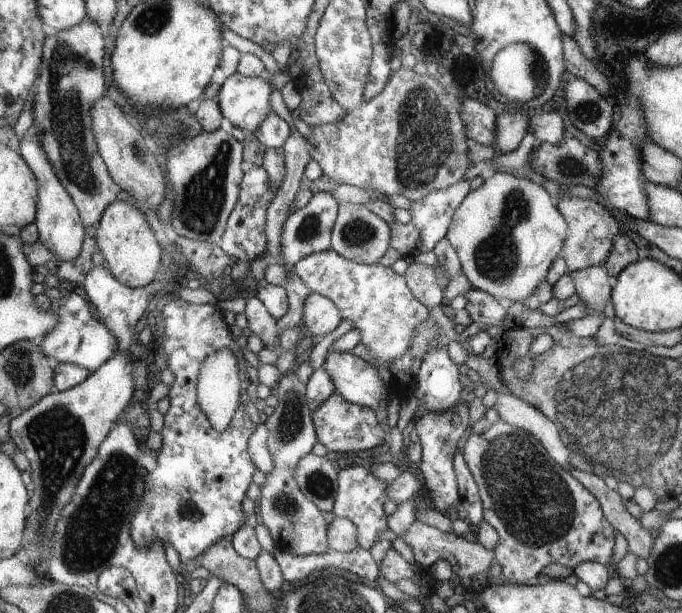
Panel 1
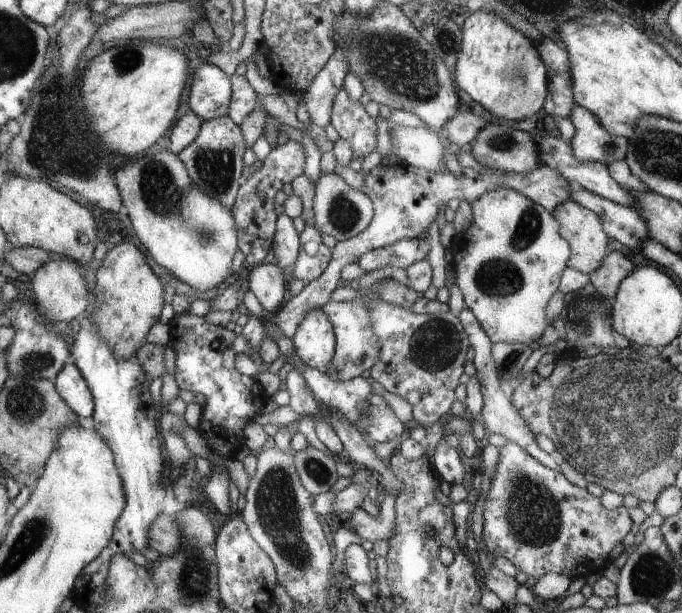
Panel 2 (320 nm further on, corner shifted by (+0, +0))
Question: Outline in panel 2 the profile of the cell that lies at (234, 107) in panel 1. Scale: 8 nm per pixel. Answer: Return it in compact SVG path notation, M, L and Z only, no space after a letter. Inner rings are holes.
M200 62L188 93L189 110L197 114L204 121L227 115L230 112L233 98L231 82L231 76L224 73L219 67L210 63Z

